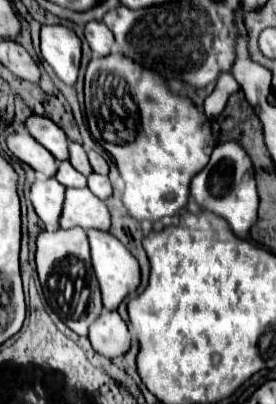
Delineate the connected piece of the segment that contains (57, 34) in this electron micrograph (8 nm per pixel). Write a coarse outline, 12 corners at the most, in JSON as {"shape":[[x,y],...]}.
{"shape":[[42,26],[42,58],[74,86],[82,42],[66,26]]}

